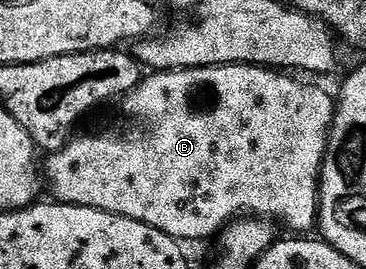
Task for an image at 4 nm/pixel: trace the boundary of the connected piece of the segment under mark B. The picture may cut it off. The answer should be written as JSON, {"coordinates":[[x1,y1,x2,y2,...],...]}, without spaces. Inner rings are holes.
{"coordinates":[[226,63,223,67,188,67,180,71,155,71,147,74,142,82,125,96,121,104,122,111,134,122,134,128,127,135,114,135,111,139,101,139,90,135,87,139,75,138,73,141,53,152,44,163,44,179,50,182,50,191,60,203,71,203,77,207,91,207,144,225,160,229,160,233,173,239,206,239,217,236,227,223,235,222,239,217,257,217,275,224,283,223,291,227,294,233,310,233,315,230,318,221,318,181,322,178,322,162,326,160,326,146,330,140,330,127,334,123,336,99,322,87,313,87,310,83,301,83,293,74,278,69,255,67,252,63],[206,90,210,95,218,95,211,107,198,107,198,91]]}

